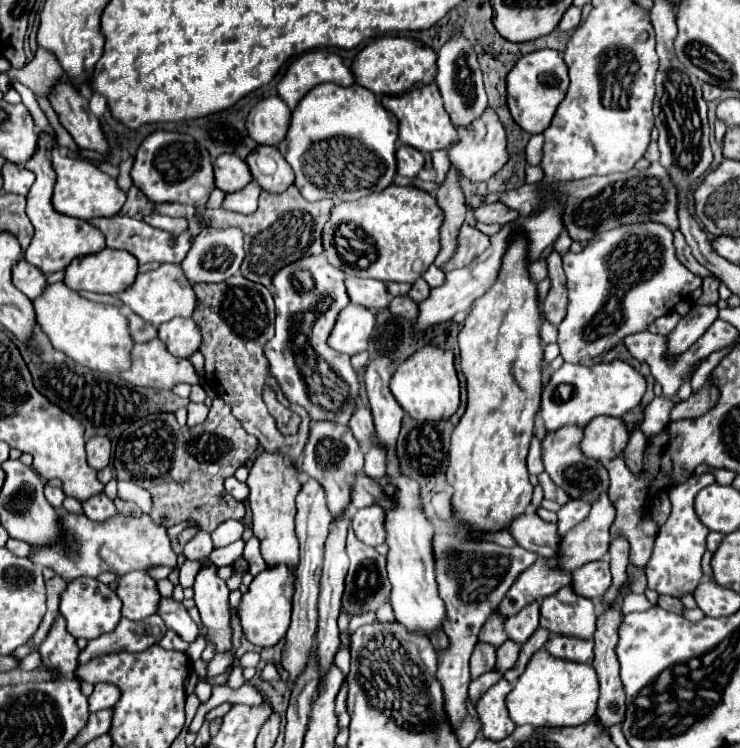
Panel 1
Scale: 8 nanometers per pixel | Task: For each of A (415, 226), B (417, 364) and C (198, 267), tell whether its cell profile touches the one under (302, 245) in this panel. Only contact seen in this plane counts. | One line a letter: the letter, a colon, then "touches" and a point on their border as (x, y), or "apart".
A: touches (322, 229)
B: apart
C: touches (243, 240)

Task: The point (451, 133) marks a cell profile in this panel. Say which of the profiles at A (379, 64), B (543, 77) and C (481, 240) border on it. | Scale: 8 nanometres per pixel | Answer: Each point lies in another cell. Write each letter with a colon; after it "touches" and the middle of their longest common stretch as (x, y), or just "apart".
A: touches (406, 91)
B: apart
C: apart

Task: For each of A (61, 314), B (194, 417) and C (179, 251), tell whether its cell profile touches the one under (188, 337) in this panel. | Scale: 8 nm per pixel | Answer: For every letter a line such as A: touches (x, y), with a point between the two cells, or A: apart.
A: apart
B: apart
C: apart

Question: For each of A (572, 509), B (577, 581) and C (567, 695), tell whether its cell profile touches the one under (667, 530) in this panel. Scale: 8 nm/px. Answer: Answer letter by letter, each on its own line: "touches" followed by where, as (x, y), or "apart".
A: apart
B: apart
C: apart

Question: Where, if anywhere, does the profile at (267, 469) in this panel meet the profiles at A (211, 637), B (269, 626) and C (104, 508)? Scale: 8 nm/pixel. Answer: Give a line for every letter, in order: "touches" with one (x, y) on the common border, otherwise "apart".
A: apart
B: touches (284, 564)
C: apart

